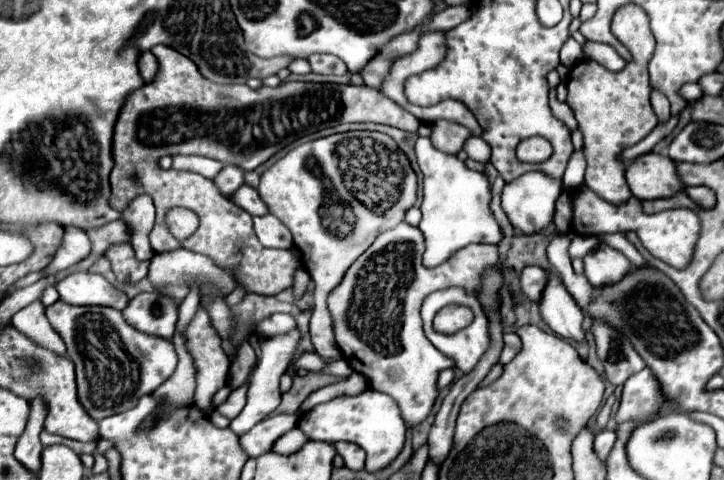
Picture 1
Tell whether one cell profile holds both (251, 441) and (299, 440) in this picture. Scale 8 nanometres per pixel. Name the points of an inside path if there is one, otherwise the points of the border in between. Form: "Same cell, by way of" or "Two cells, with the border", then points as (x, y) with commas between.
Two cells, with the border (271, 451), (273, 443), (278, 438), (280, 438), (281, 435), (287, 434), (290, 430), (292, 430), (292, 428), (297, 427)

